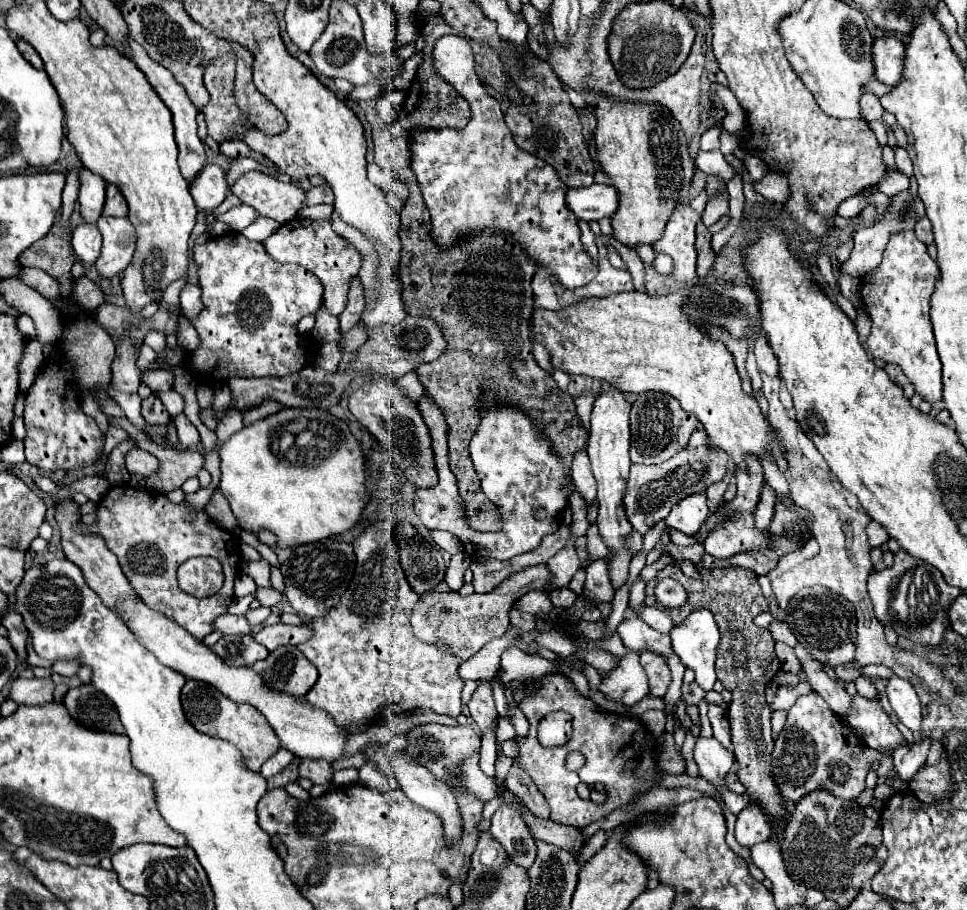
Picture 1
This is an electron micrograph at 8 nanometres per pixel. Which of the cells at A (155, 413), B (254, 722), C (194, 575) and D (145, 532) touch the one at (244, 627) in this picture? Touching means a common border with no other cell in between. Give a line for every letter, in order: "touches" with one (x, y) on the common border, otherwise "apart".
A: apart
B: apart
C: apart
D: touches (216, 620)

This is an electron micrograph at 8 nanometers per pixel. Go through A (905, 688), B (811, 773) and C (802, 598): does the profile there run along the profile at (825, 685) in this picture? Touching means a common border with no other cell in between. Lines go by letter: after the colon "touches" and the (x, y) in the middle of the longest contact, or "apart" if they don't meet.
A: apart
B: touches (828, 705)
C: touches (810, 654)

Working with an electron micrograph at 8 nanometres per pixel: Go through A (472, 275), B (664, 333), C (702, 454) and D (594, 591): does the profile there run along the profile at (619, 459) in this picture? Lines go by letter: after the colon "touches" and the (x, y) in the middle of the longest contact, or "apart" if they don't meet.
A: touches (587, 437)
B: touches (616, 387)
C: touches (622, 498)
D: touches (609, 575)

